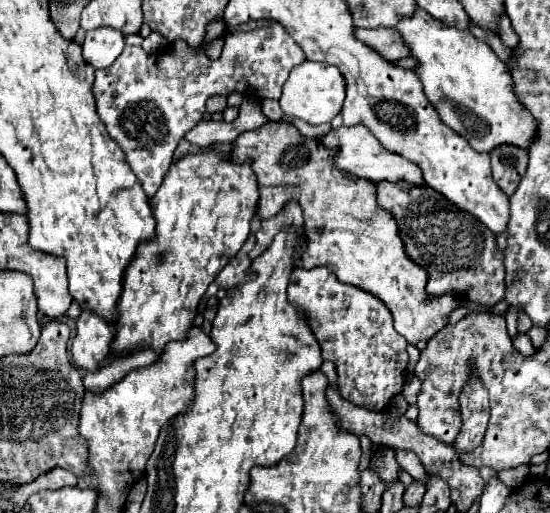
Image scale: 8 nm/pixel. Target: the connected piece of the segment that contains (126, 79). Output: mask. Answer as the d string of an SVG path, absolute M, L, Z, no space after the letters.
M271 23L267 27L245 33L227 31L223 37L225 37L223 55L215 61L207 59L199 49L191 49L183 41L177 41L173 45L173 53L145 53L143 47L125 45L123 53L111 67L95 73L93 93L97 99L97 113L101 121L107 123L107 133L111 135L111 139L115 139L117 145L127 153L127 163L143 183L147 197L153 197L157 193L173 161L173 151L177 149L183 135L201 121L205 113L205 101L211 95L229 95L233 91L245 93L250 86L253 94L259 99L279 100L281 85L287 81L291 69L305 61L303 49L291 39L291 35L285 31L281 23Z

